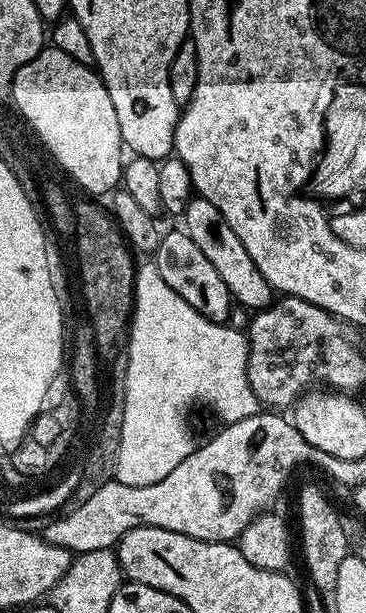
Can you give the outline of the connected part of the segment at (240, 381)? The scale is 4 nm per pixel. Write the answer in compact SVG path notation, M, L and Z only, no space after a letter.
M154 263L138 266L135 274L135 307L131 318L131 332L125 350L128 357L128 374L125 375L124 385L124 423L121 426L120 454L117 455L114 480L130 485L148 485L149 483L157 483L157 479L165 479L165 475L169 475L169 471L173 471L173 467L177 467L177 463L181 463L181 459L188 457L197 448L197 441L191 438L191 425L187 422L191 417L191 408L194 405L211 405L212 411L220 417L220 422L223 423L249 419L253 414L260 412L260 403L253 395L247 378L246 336L240 330L238 333L237 330L230 329L231 327L227 323L222 325L213 323L209 319L205 319L205 315L201 315L193 307L189 307L189 303L185 303L185 299L181 299L181 295L177 295L177 291L173 291L173 287L169 287L169 283L165 283L165 279L161 279L159 269Z

